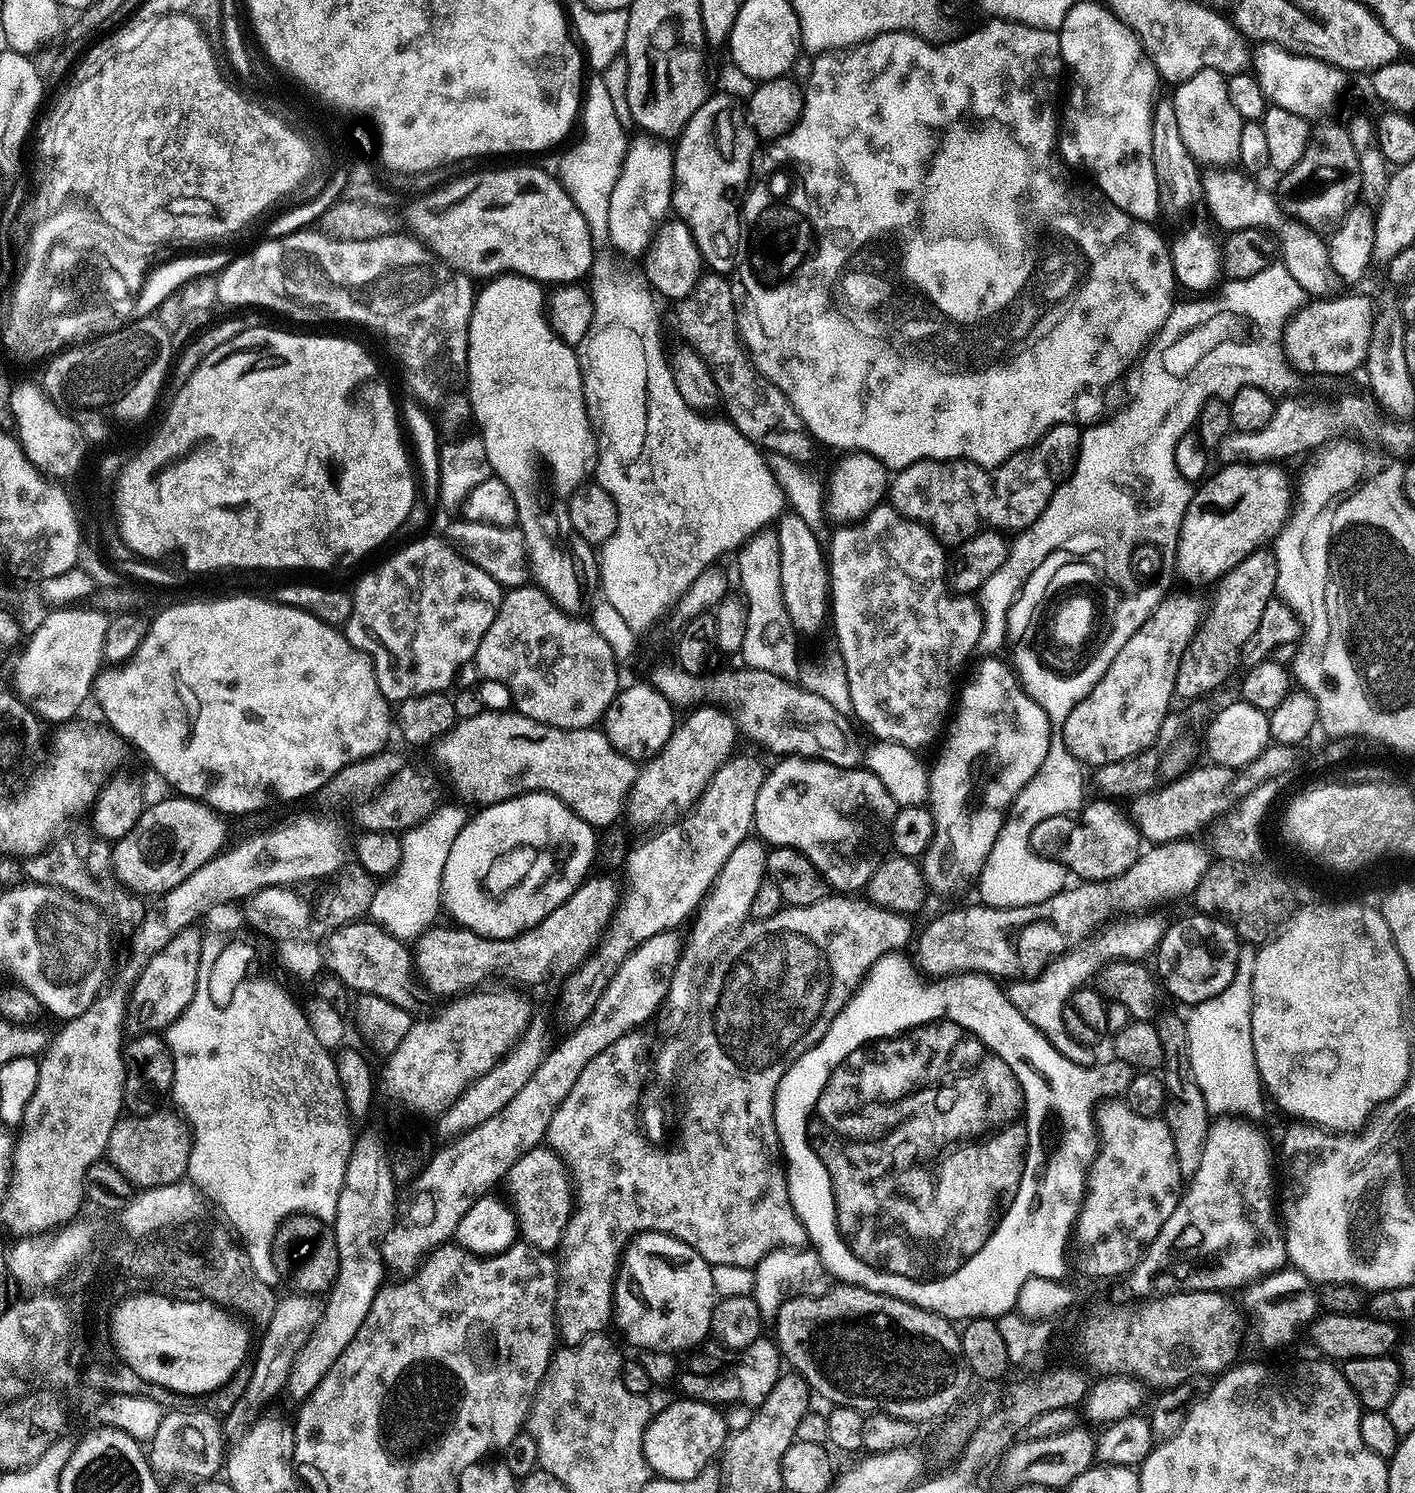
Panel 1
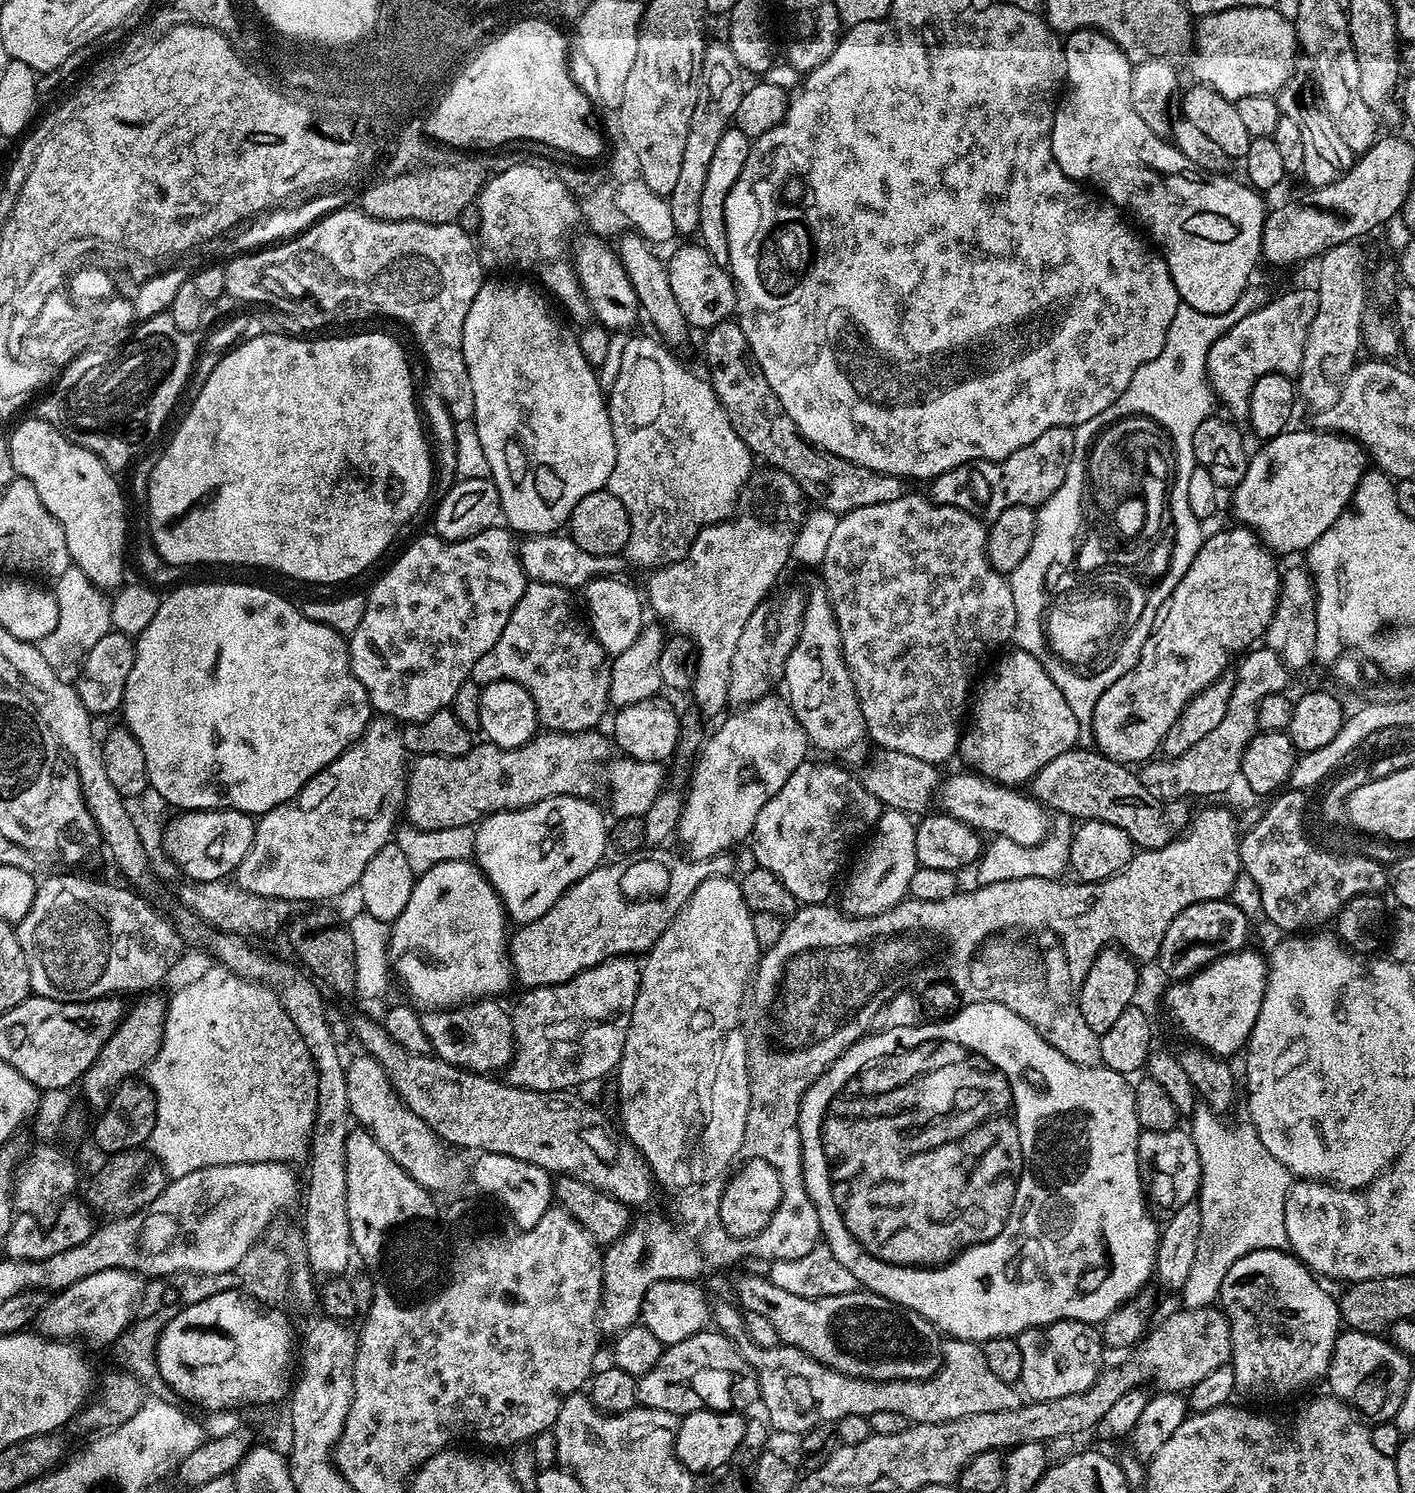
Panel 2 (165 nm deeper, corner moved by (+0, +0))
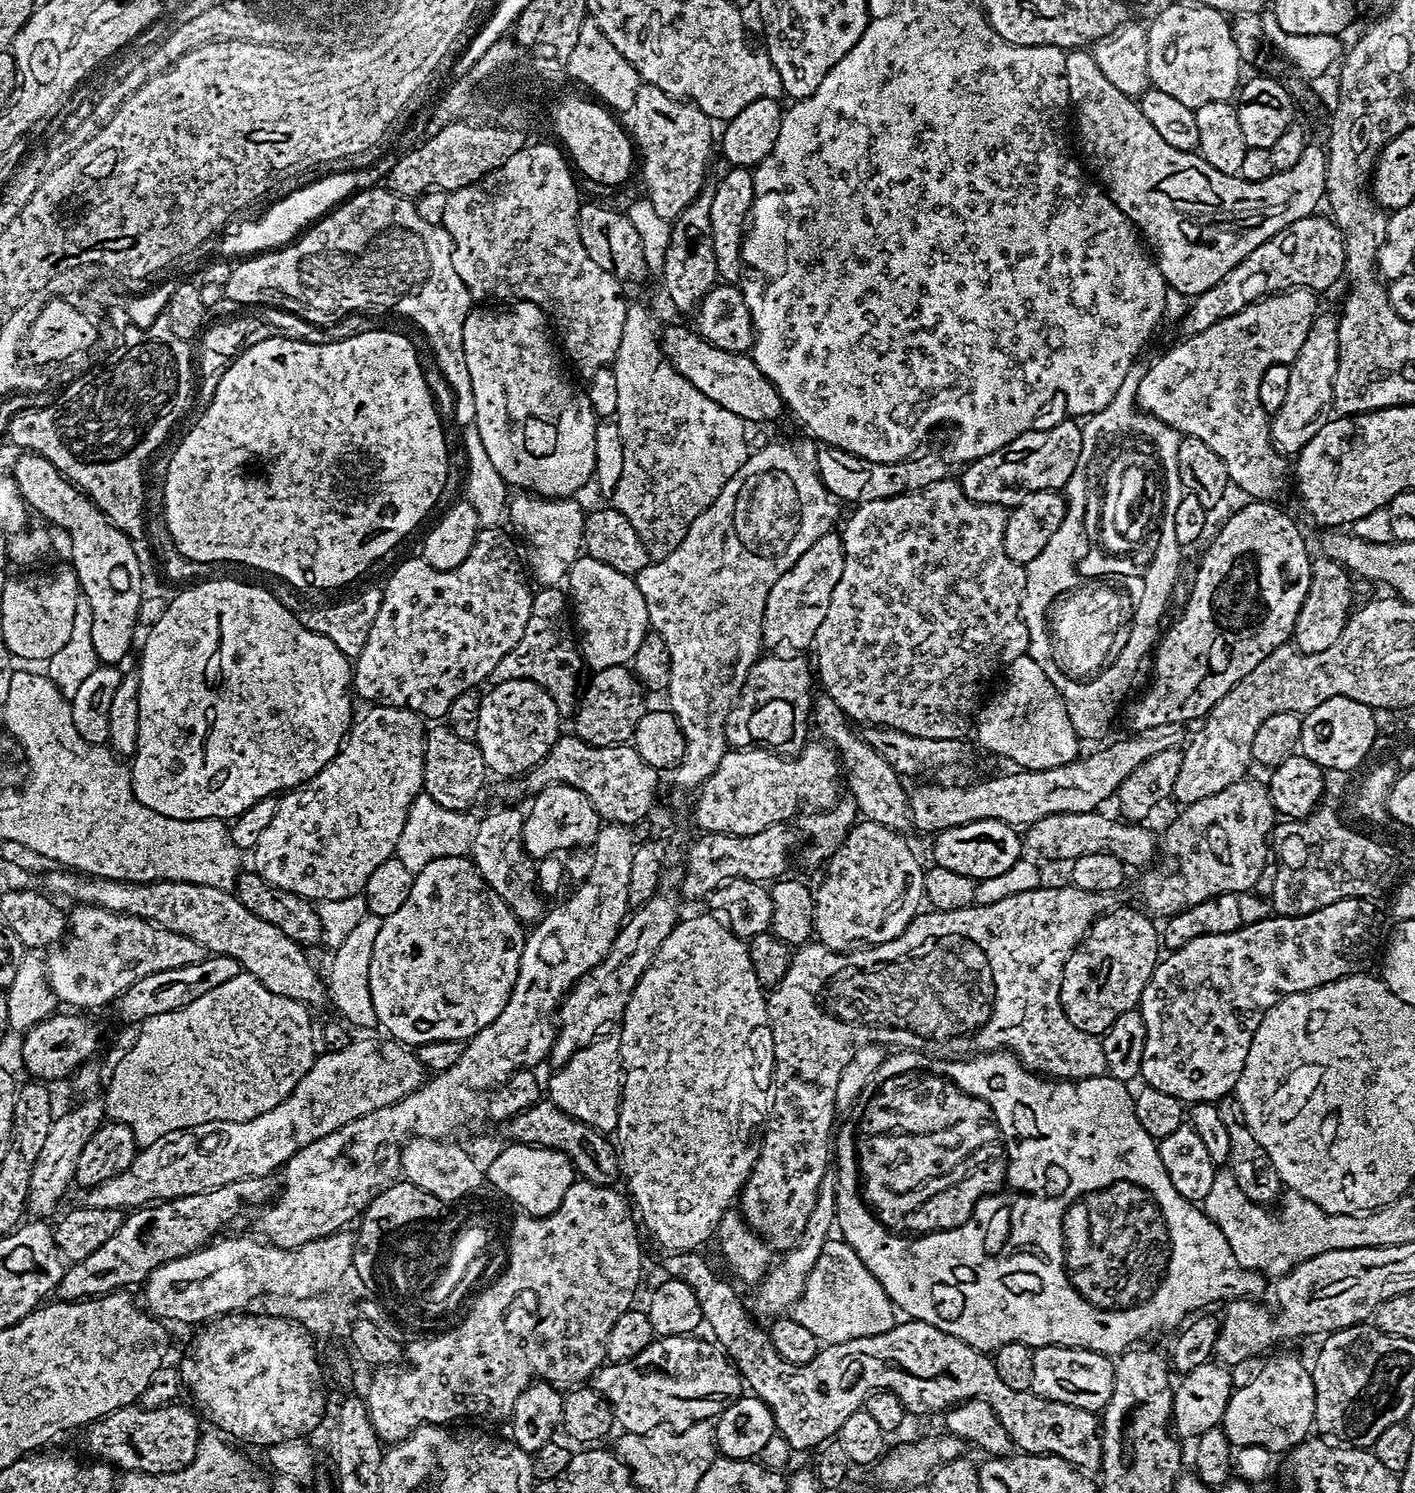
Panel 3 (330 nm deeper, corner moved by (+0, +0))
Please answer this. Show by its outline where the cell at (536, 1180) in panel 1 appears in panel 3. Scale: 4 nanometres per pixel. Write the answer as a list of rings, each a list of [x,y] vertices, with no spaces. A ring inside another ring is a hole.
[[[693,1250],[691,1252],[674,1252],[665,1255],[664,1268],[669,1277],[673,1280],[681,1280],[686,1282],[686,1286],[690,1286],[690,1290],[694,1290],[694,1298],[698,1298],[698,1306],[700,1307],[700,1319],[706,1325],[710,1331],[716,1335],[716,1340],[718,1343],[724,1347],[724,1352],[729,1356],[730,1359],[736,1363],[736,1368],[738,1371],[744,1375],[744,1380],[749,1384],[751,1395],[758,1397],[765,1406],[767,1406],[771,1412],[774,1422],[776,1423],[776,1431],[779,1436],[786,1438],[786,1442],[794,1450],[800,1450],[800,1448],[808,1448],[807,1450],[815,1450],[824,1443],[825,1440],[831,1440],[836,1435],[836,1431],[842,1426],[842,1422],[846,1422],[846,1418],[850,1418],[850,1414],[861,1411],[864,1406],[864,1399],[872,1392],[893,1392],[898,1396],[902,1402],[905,1413],[912,1414],[912,1412],[917,1412],[918,1415],[924,1416],[927,1412],[940,1412],[943,1413],[945,1410],[950,1408],[955,1408],[957,1404],[963,1404],[970,1400],[983,1400],[984,1403],[989,1404],[994,1410],[996,1415],[996,1422],[1003,1426],[1006,1430],[1006,1434],[1010,1434],[1013,1445],[1021,1453],[1024,1454],[1035,1454],[1037,1456],[1057,1456],[1062,1458],[1068,1464],[1073,1464],[1075,1468],[1081,1470],[1089,1470],[1088,1468],[1093,1468],[1093,1470],[1099,1469],[1100,1466],[1100,1429],[1101,1425],[1098,1423],[1097,1413],[1087,1412],[1082,1410],[1078,1406],[1070,1406],[1069,1404],[1063,1404],[1062,1402],[1054,1402],[1053,1400],[1047,1400],[1041,1396],[1035,1396],[1033,1392],[1019,1392],[1018,1390],[1010,1390],[1010,1386],[1006,1386],[1006,1382],[1002,1382],[1002,1378],[998,1378],[998,1370],[996,1369],[995,1359],[989,1353],[979,1352],[974,1346],[970,1346],[966,1342],[962,1342],[958,1338],[954,1338],[950,1334],[946,1334],[942,1330],[938,1330],[938,1326],[930,1326],[930,1322],[922,1322],[921,1320],[914,1320],[911,1318],[901,1319],[897,1324],[894,1325],[888,1332],[883,1332],[882,1334],[874,1334],[870,1338],[854,1338],[850,1342],[838,1342],[837,1344],[826,1344],[821,1347],[818,1354],[814,1354],[814,1358],[810,1358],[810,1362],[805,1364],[791,1364],[786,1362],[786,1358],[782,1358],[782,1354],[778,1354],[778,1350],[774,1350],[772,1345],[772,1340],[768,1336],[767,1331],[762,1327],[759,1328],[755,1324],[757,1321],[754,1319],[753,1313],[749,1311],[744,1304],[740,1301],[740,1296],[736,1293],[737,1285],[733,1283],[731,1279],[723,1280],[714,1269],[708,1265],[708,1260],[703,1256],[703,1251]]]

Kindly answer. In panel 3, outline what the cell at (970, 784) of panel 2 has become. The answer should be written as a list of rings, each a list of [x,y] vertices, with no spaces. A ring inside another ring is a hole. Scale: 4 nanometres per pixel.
[[[1104,810],[1095,812],[1063,812],[1050,814],[1027,825],[1026,844],[1036,852],[1041,852],[1048,860],[1071,862],[1082,858],[1082,854],[1114,854],[1124,865],[1143,869],[1158,856],[1158,836],[1140,822],[1125,822],[1123,819],[1111,820]]]

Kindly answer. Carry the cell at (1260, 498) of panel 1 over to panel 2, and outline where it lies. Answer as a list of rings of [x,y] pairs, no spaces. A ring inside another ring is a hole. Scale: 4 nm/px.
[[[1289,430],[1273,440],[1263,441],[1259,445],[1261,448],[1251,453],[1242,482],[1238,482],[1231,493],[1235,523],[1255,532],[1269,552],[1281,557],[1291,552],[1307,553],[1308,548],[1314,546],[1314,542],[1318,542],[1318,538],[1322,538],[1322,534],[1326,534],[1326,530],[1330,530],[1330,526],[1334,526],[1336,519],[1348,509],[1360,479],[1370,468],[1368,453],[1352,437],[1323,430],[1311,431]]]

